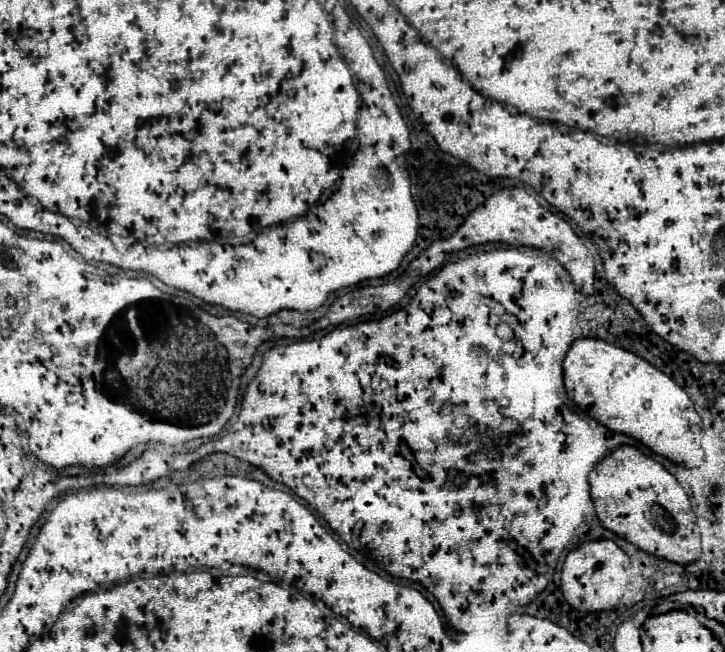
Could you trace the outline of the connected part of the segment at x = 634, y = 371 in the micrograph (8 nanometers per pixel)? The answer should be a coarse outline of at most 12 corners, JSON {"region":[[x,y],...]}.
{"region":[[580,339],[572,399],[610,431],[696,469],[690,395],[642,357]]}

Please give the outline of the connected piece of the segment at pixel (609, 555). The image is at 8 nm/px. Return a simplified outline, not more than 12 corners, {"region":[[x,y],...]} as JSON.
{"region":[[610,539],[566,557],[562,587],[580,611],[610,611],[630,587],[630,559]]}

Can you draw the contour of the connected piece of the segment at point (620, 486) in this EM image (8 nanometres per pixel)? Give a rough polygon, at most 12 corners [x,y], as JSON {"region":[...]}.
{"region":[[622,445],[592,481],[598,519],[670,563],[702,557],[686,489]]}

